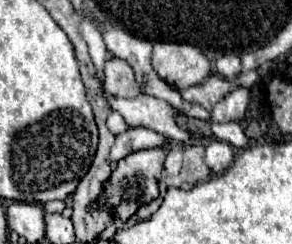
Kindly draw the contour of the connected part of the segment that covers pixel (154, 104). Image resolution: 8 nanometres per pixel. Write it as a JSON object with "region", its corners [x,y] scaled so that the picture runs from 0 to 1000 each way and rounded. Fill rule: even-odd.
{"region":[[[360,381],[360,406],[373,406],[380,439],[421,471],[435,512],[490,512],[531,529],[538,545],[558,545],[592,578],[640,578],[654,561],[640,537],[599,512],[599,447],[558,406],[490,381],[455,406],[408,406]]]}

